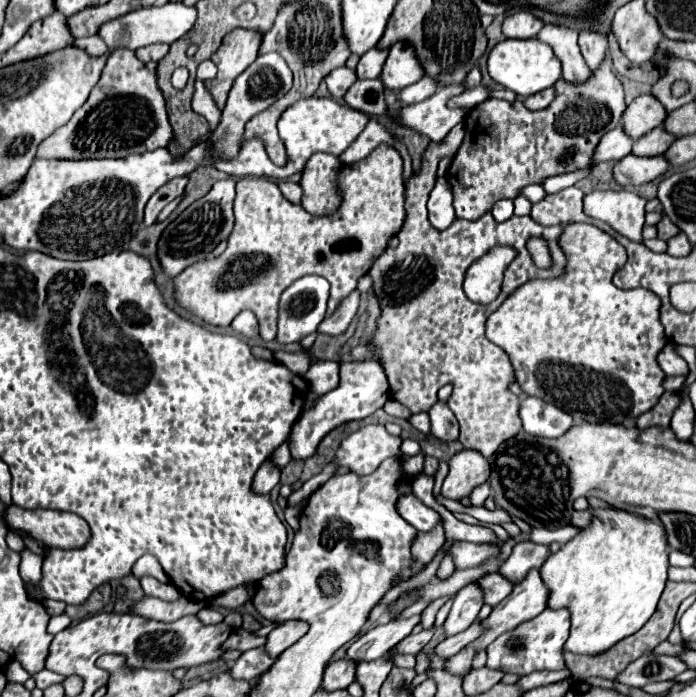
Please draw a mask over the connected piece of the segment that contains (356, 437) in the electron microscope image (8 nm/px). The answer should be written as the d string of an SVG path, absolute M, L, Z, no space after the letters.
M368 424L340 442L332 462L338 468L348 468L358 476L366 476L372 474L386 458L398 456L400 444L402 440L388 434L384 426Z

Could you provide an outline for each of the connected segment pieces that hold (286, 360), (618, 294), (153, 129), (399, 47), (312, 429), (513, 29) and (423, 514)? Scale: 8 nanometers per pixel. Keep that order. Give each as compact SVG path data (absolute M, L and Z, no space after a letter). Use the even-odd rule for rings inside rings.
M278 352L274 354L274 358L284 364L288 370L295 375L303 376L308 371L308 354L286 354L286 352Z
M572 224L564 230L562 238L560 238L562 249L568 258L568 268L566 274L556 278L556 280L532 280L528 284L522 284L520 288L516 288L516 292L512 292L504 304L492 312L492 316L486 322L486 338L492 340L494 344L498 344L502 350L508 352L514 372L516 372L516 382L520 384L520 388L528 394L528 396L536 396L542 398L550 404L556 404L560 410L568 412L574 420L582 420L582 422L612 422L612 424L622 424L628 426L632 424L632 420L636 420L636 416L648 412L658 398L662 396L664 390L660 390L660 380L664 380L664 372L660 370L660 366L656 364L656 356L658 352L668 344L660 318L658 318L658 310L660 310L660 298L644 288L640 290L620 290L612 284L612 276L616 274L616 270L620 270L624 266L626 260L626 248L622 244L618 244L610 234L602 232L600 228L592 224Z
M168 44L139 48L136 54L126 48L114 50L104 66L102 78L86 104L74 112L72 120L48 136L40 148L40 158L126 158L166 146L172 140L172 128L166 116L162 92L156 84L156 72L146 70L146 62L158 62L169 51Z
M394 44L380 74L384 88L402 90L418 82L422 76L424 72L420 72L420 64L416 64L416 56L412 56L410 48L404 48L404 44Z
M376 356L364 360L364 362L343 362L339 368L339 385L334 390L318 398L316 408L304 412L292 430L292 458L308 458L316 452L316 446L322 436L326 436L332 428L348 422L348 420L360 420L370 414L374 414L378 408L382 408L388 400L388 382L382 372L382 366Z
M520 8L504 20L502 32L506 38L534 38L544 22L532 14L530 8Z
M414 494L400 496L396 502L396 510L408 524L412 524L416 530L422 530L422 532L432 530L436 526L436 522L440 520L438 512L434 512L432 508L422 504Z

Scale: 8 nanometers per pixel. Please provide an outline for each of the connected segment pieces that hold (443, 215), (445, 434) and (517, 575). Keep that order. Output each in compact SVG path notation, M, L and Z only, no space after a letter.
M446 178L436 180L436 186L432 188L430 200L428 200L428 214L430 214L432 226L438 230L446 230L456 218L452 208L452 190Z
M436 402L428 410L430 422L432 422L432 434L440 440L456 440L458 438L458 420L452 414L452 410L440 402Z
M524 540L524 542L518 542L514 548L512 548L512 554L504 560L504 564L500 566L500 574L510 580L512 584L518 584L524 580L524 576L532 570L532 568L540 568L546 558L550 554L554 554L556 550L560 548L560 544L548 544L548 546L542 546L542 544L534 544L530 540Z

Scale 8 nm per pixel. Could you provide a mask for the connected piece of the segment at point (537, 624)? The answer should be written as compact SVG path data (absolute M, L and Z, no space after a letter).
M546 608L536 618L524 622L520 628L506 632L504 636L498 636L488 648L488 662L486 666L490 670L502 670L512 672L518 676L526 676L538 670L566 670L564 656L560 656L560 646L568 640L570 632L570 616L564 610L550 610Z

